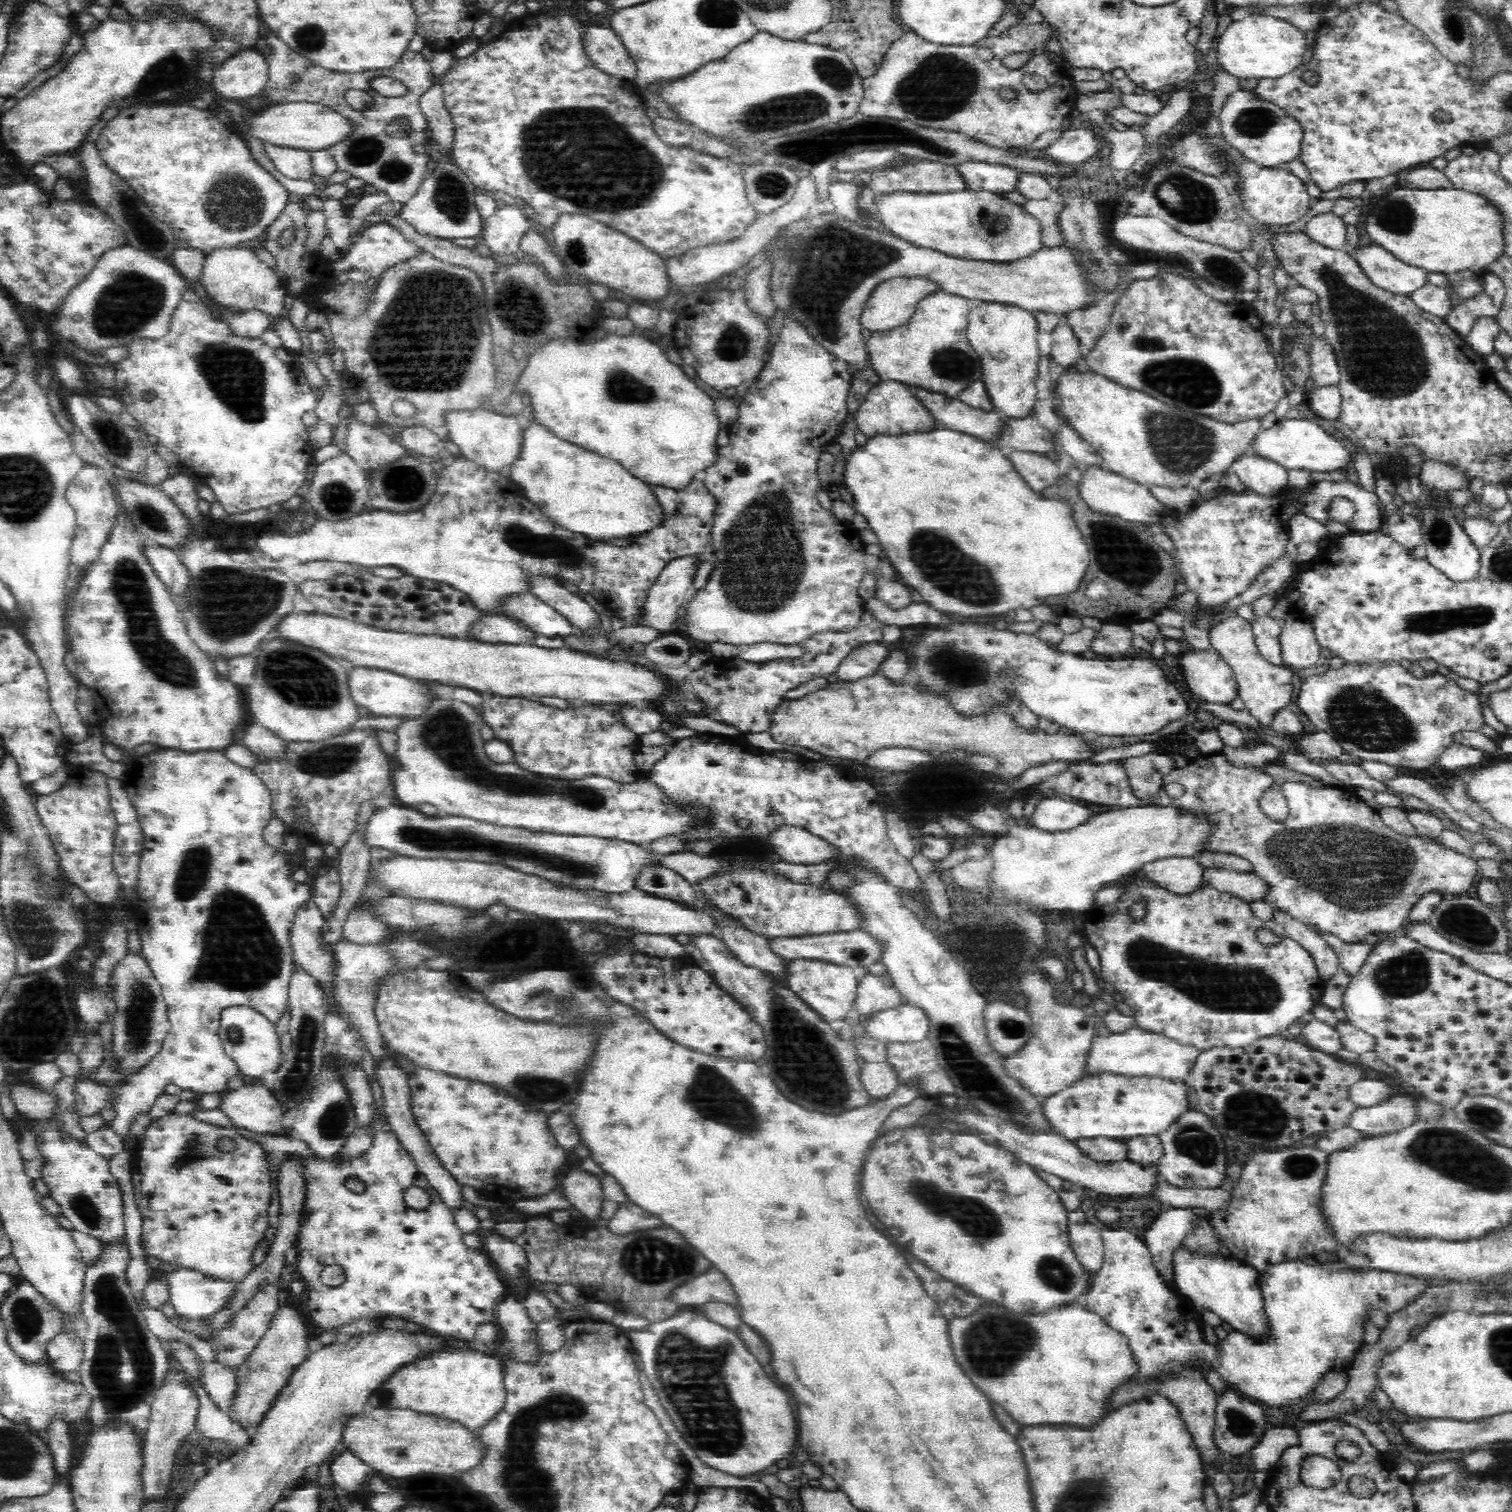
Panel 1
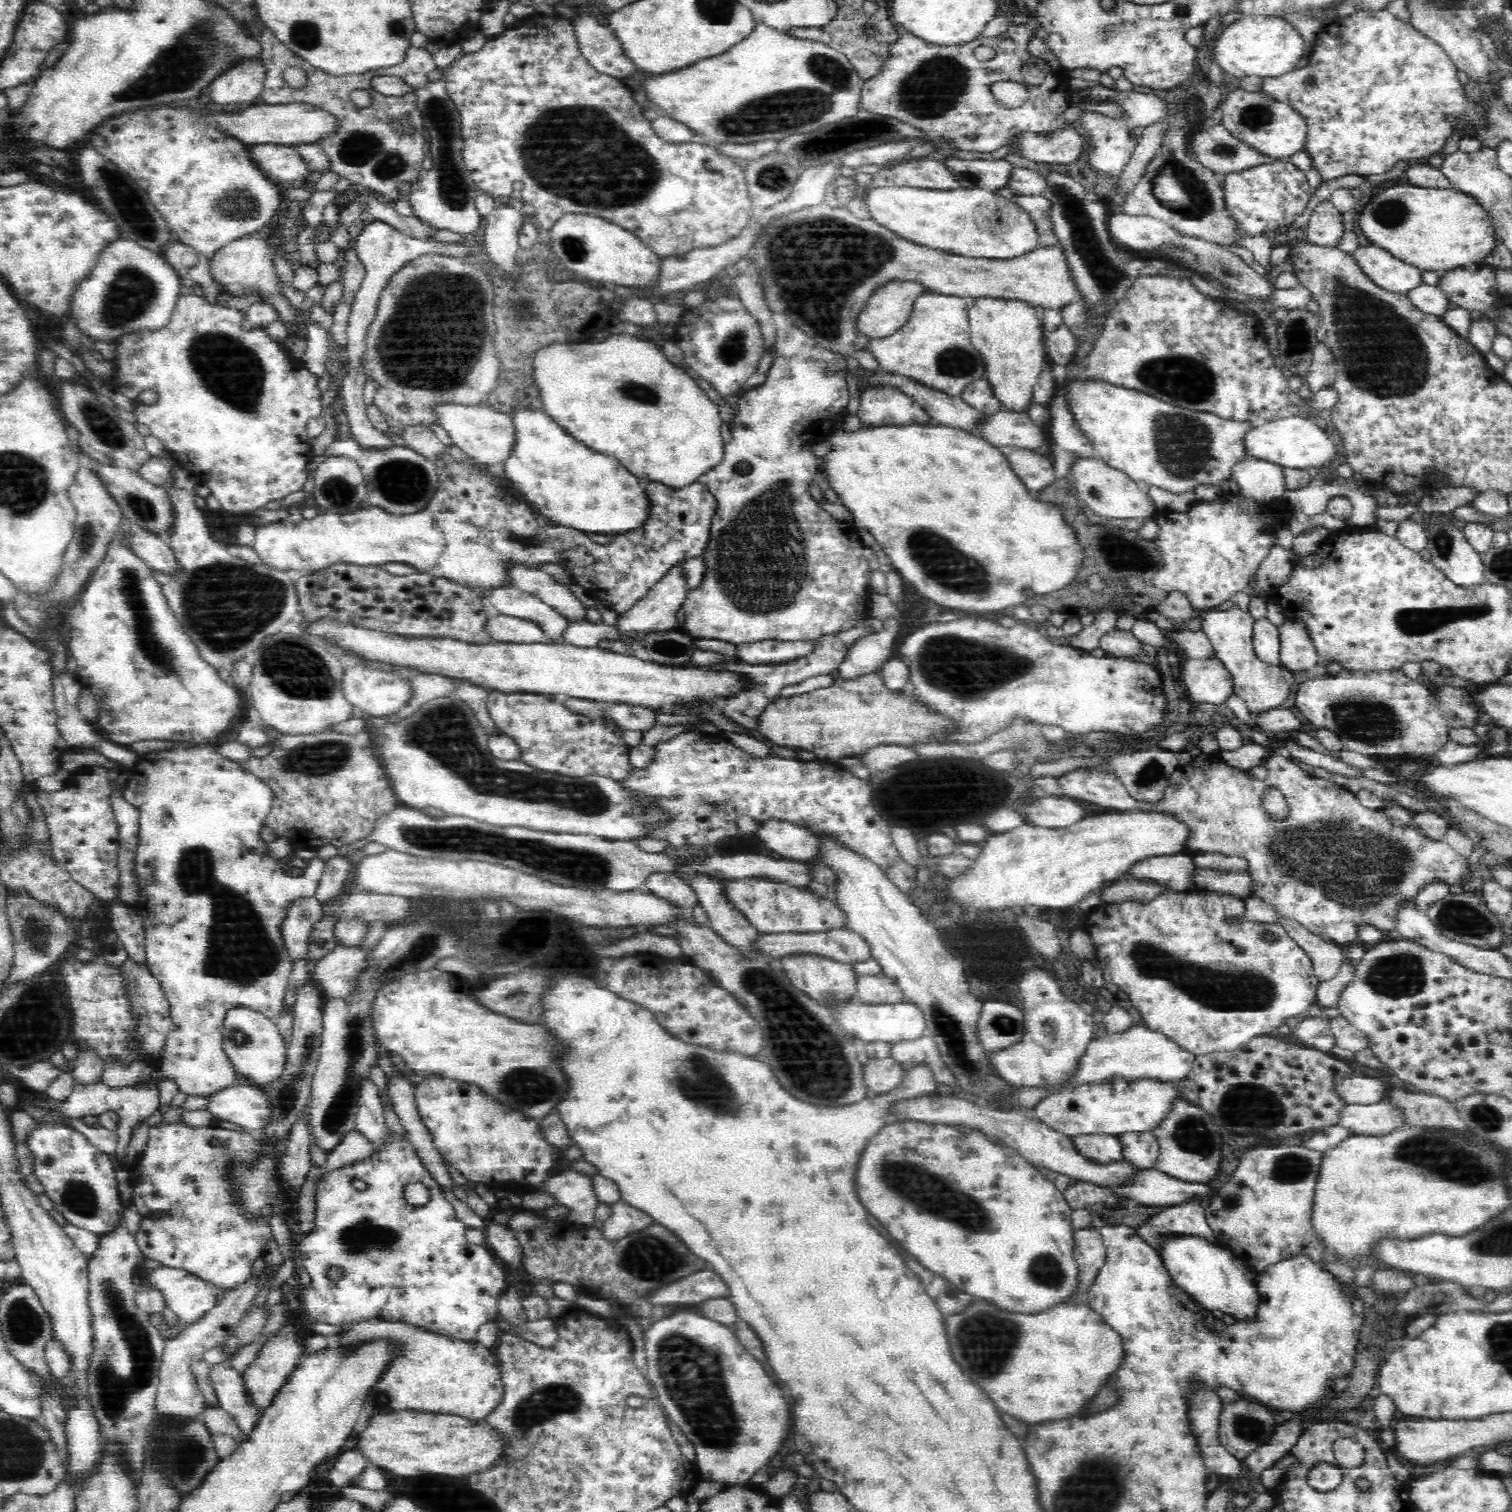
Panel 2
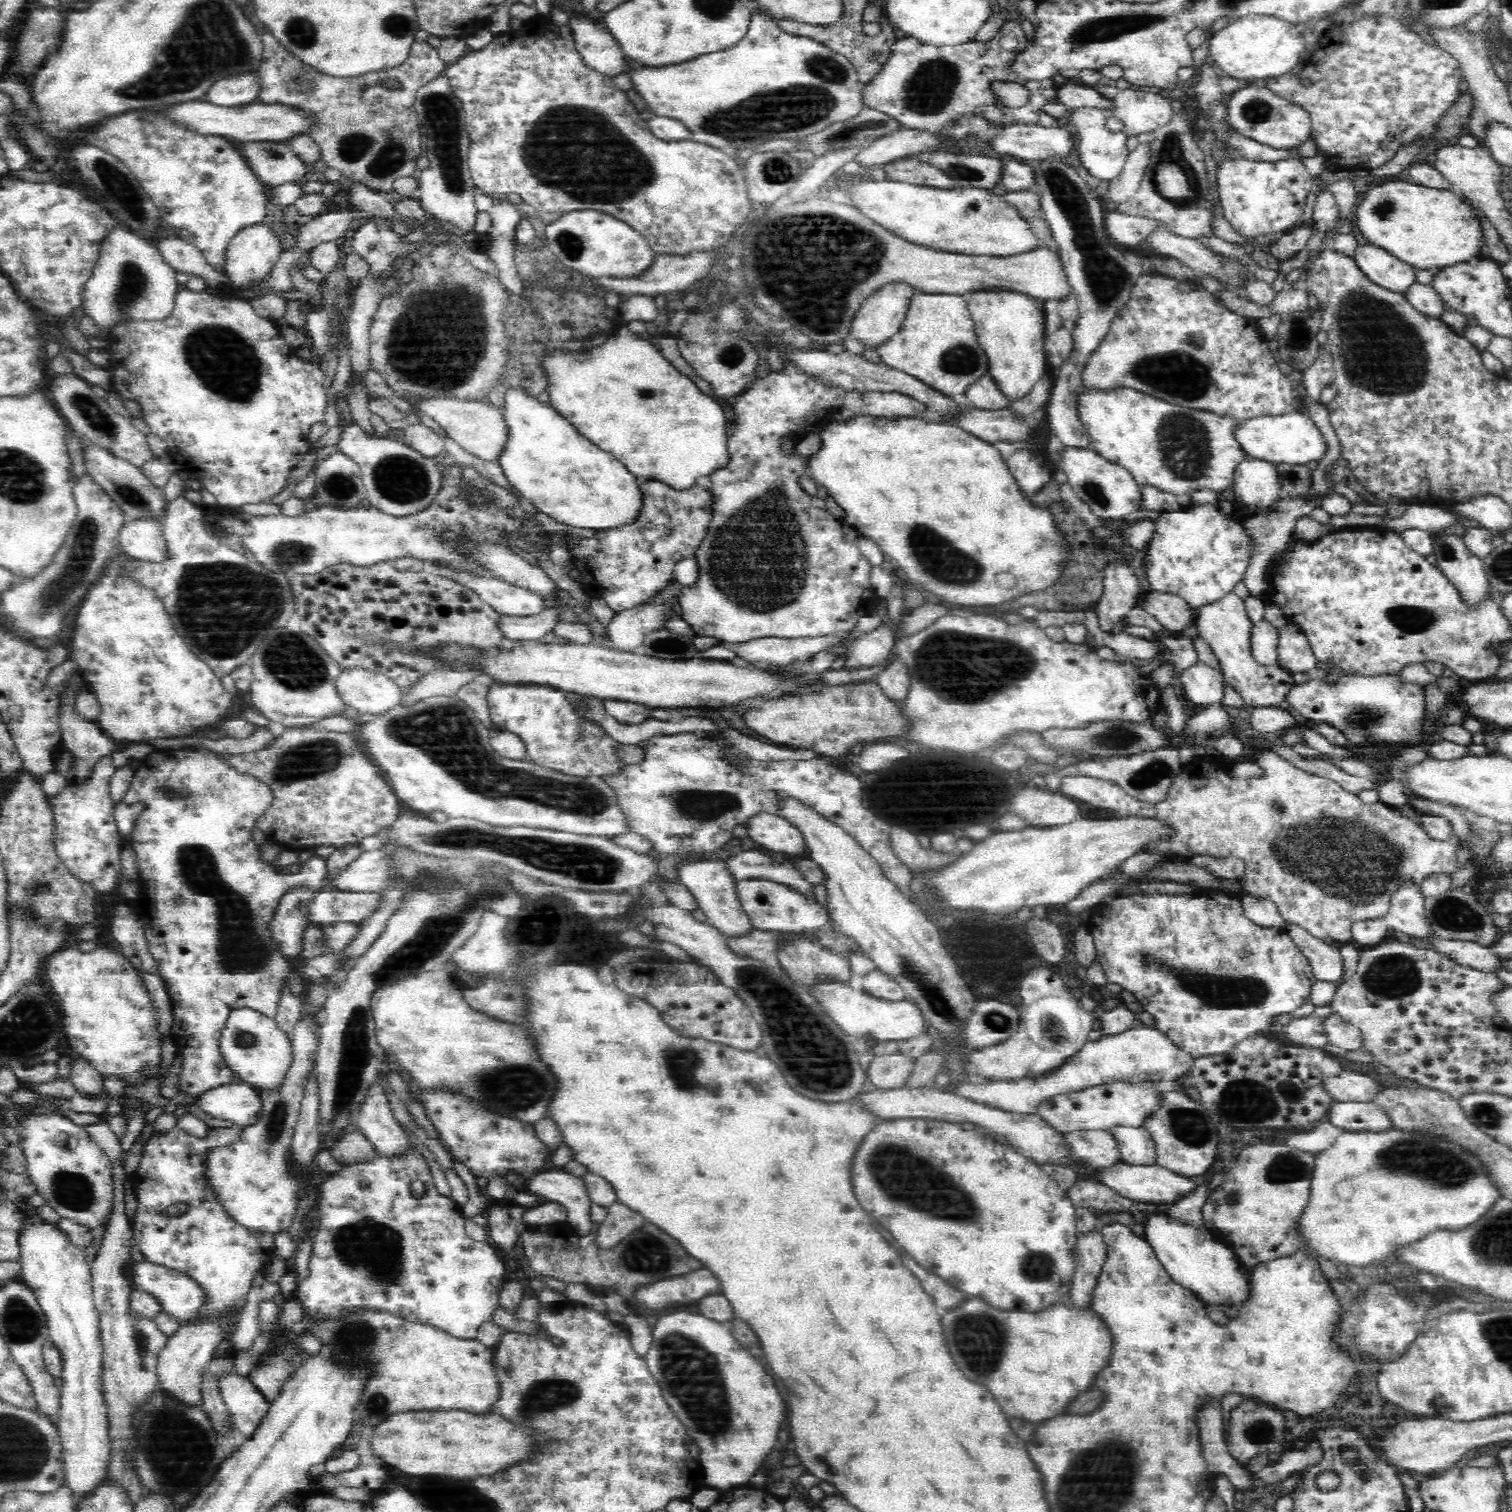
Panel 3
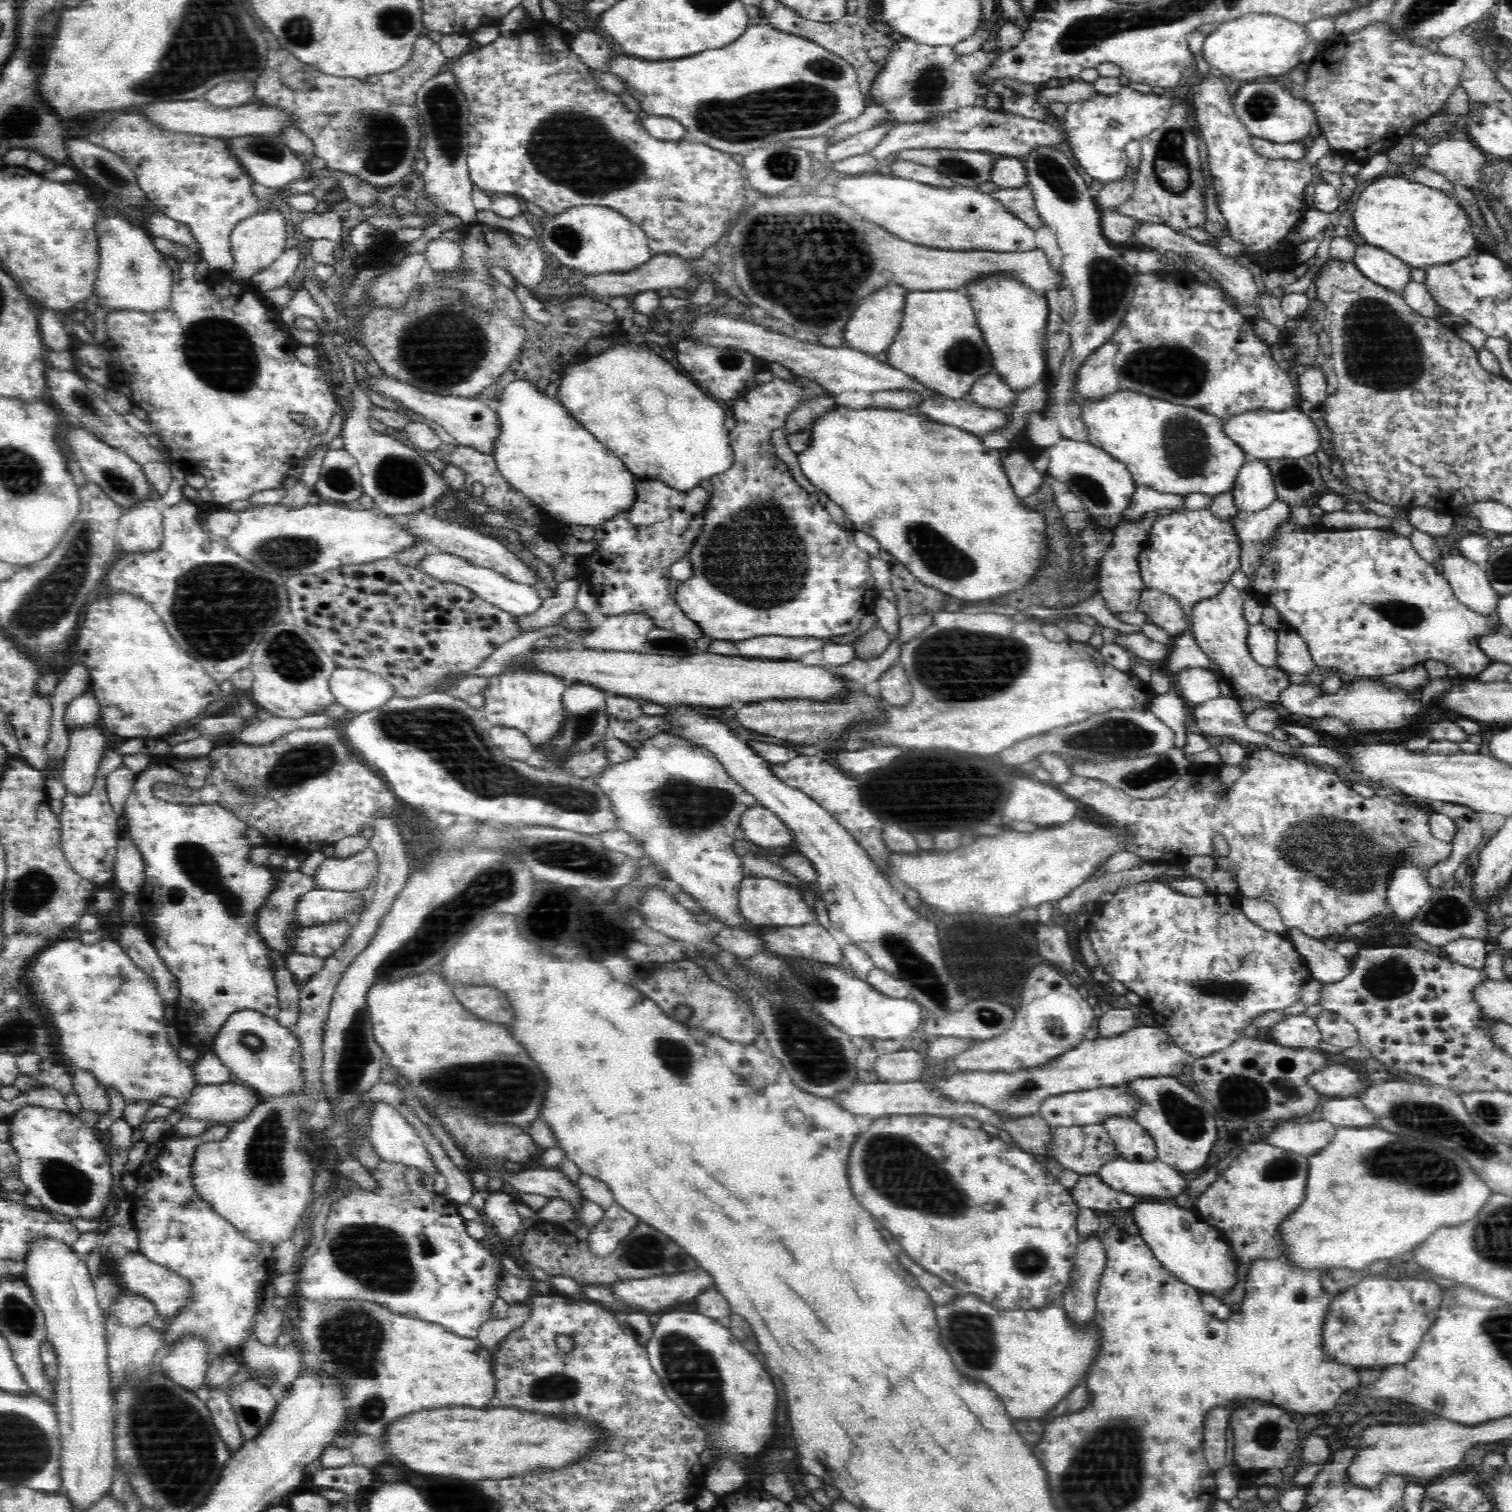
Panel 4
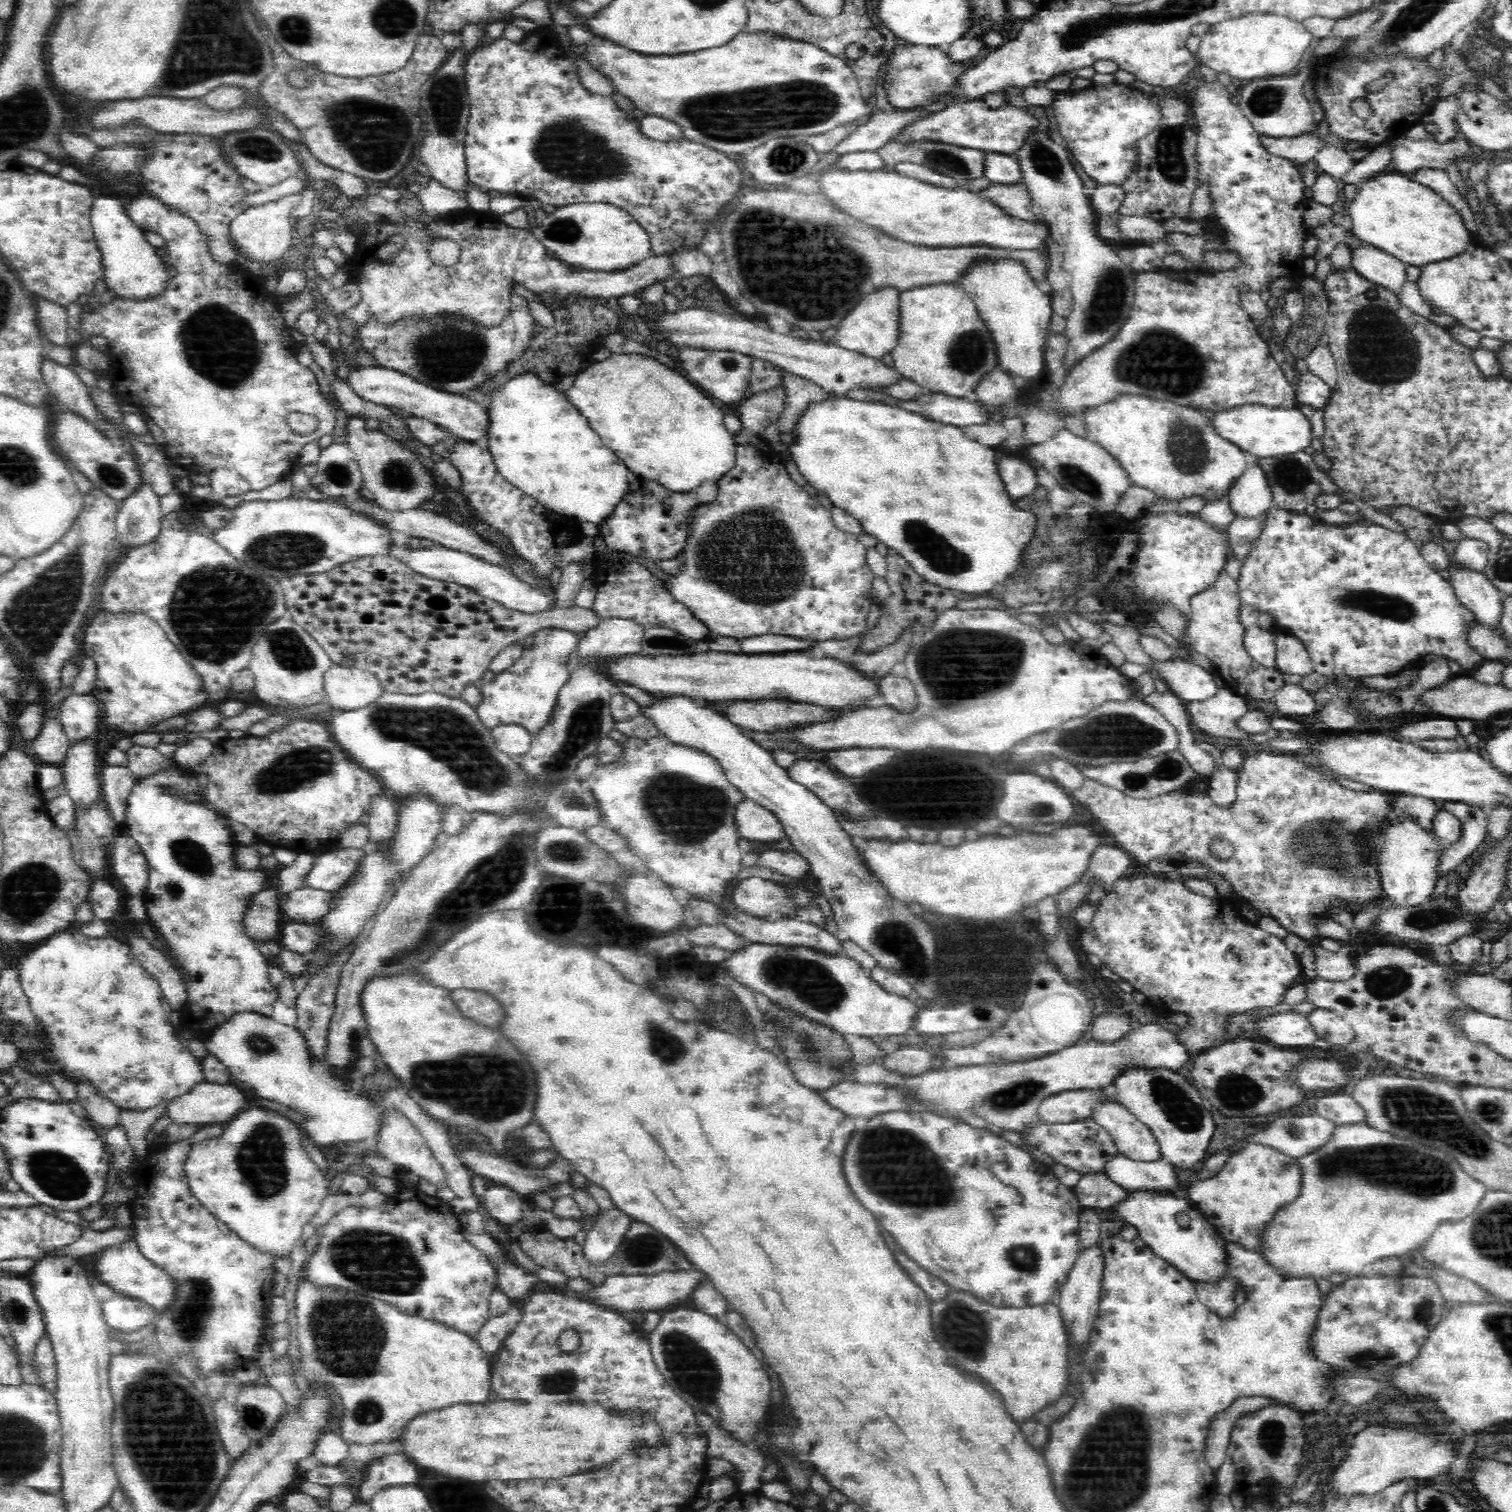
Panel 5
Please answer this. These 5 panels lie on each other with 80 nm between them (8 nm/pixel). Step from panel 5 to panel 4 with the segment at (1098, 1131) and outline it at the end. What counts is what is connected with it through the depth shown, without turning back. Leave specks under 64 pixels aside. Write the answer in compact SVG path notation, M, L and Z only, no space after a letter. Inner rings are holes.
M1102 1127L1053 1128L1050 1158L1081 1175L1092 1175L1119 1157L1109 1133Z

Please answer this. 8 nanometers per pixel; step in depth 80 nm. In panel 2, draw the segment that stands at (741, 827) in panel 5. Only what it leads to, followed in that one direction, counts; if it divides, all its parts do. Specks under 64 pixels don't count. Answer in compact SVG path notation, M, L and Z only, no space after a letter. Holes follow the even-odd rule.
M766 822L755 830L758 840L783 858L809 863L818 860L822 841L806 827L788 822Z

